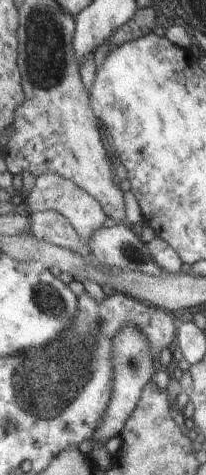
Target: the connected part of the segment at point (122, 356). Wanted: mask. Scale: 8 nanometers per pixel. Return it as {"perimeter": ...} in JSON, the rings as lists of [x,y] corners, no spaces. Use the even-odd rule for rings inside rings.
{"perimeter":[[[127,326],[114,339],[114,362],[116,363],[116,377],[114,378],[114,395],[106,410],[102,425],[94,432],[94,439],[89,441],[83,449],[85,452],[92,450],[96,443],[107,443],[113,437],[121,434],[125,429],[126,422],[138,405],[143,388],[149,379],[152,379],[153,358],[150,354],[148,338],[144,336],[136,327]]]}

